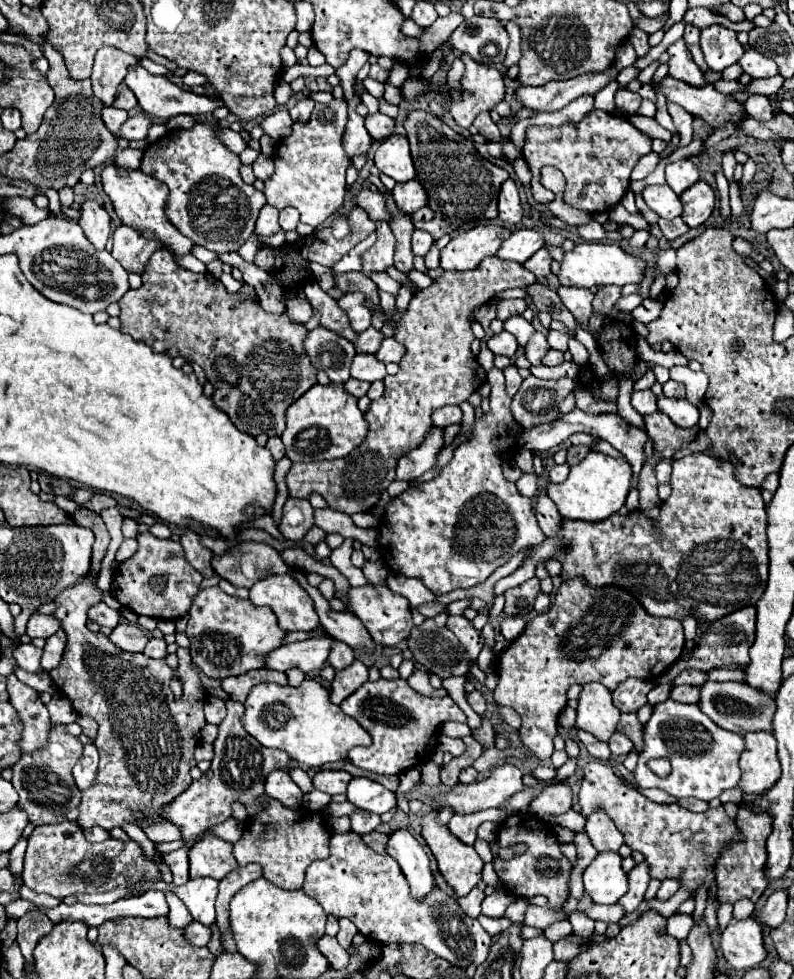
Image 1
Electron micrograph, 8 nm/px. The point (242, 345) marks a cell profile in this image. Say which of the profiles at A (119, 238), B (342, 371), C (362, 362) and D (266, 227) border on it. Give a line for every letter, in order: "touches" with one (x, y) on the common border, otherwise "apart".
A: touches (148, 260)
B: touches (307, 354)
C: apart
D: apart

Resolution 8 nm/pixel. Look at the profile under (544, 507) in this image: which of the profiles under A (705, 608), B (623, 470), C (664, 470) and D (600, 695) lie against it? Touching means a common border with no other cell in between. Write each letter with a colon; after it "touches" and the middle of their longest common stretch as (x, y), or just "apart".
A: touches (559, 532)
B: touches (554, 504)
C: apart
D: apart

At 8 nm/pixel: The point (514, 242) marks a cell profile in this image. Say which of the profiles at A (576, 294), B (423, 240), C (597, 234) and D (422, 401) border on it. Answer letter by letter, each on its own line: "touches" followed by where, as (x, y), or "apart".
A: apart
B: apart
C: apart
D: touches (509, 260)

